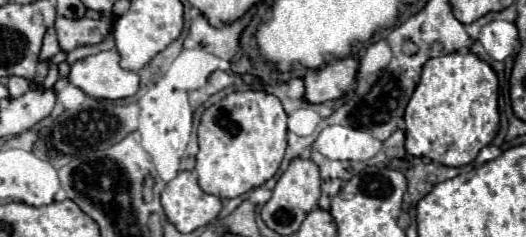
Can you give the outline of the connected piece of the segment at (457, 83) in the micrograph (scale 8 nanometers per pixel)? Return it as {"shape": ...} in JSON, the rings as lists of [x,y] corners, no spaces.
{"shape":[[[449,53],[423,65],[421,81],[405,109],[405,149],[415,157],[429,157],[447,167],[471,163],[499,129],[497,75],[473,53]]]}

